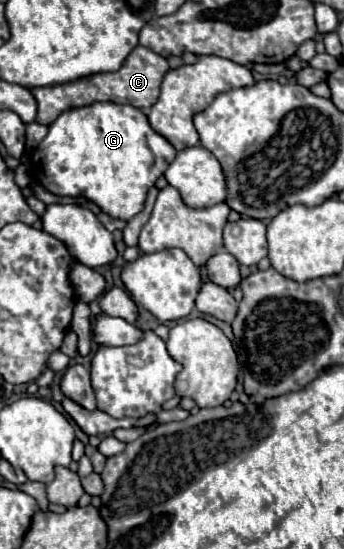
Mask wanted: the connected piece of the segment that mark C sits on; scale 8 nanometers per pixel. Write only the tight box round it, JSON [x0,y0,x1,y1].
[33,46,169,126]

